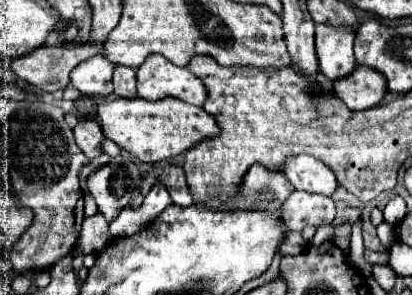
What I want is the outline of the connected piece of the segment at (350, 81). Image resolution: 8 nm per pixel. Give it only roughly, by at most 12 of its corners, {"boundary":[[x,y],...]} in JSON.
{"boundary":[[359,66],[333,84],[351,110],[377,106],[387,94],[381,72]]}

